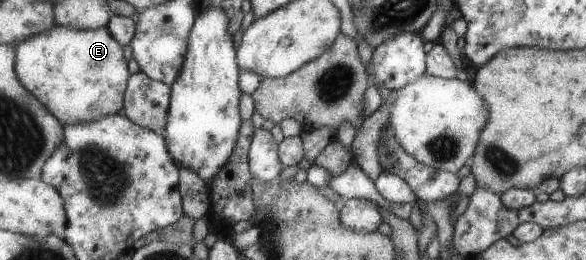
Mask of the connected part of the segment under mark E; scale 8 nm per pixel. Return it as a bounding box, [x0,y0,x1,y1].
[17,24,129,127]

